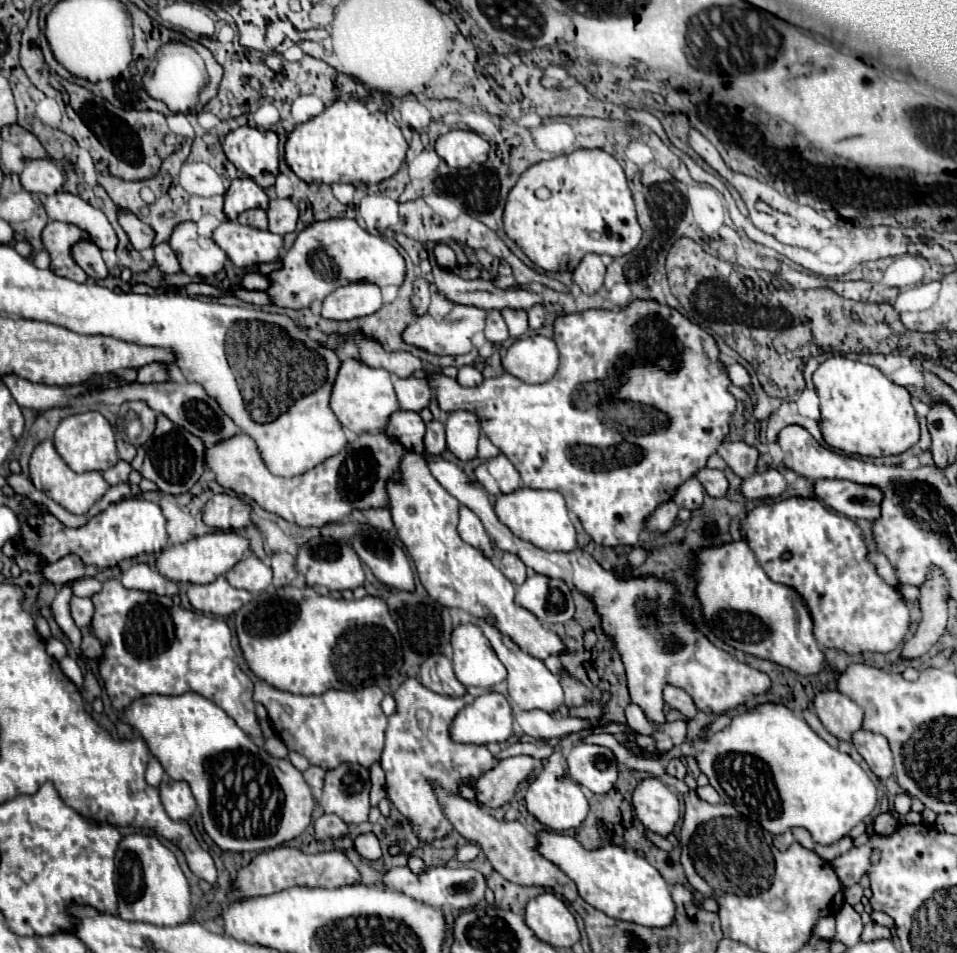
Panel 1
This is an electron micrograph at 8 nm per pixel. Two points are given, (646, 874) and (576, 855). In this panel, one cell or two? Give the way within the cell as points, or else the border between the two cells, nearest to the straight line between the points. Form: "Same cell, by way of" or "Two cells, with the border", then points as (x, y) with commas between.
Same cell, by way of (621, 875), (610, 877)

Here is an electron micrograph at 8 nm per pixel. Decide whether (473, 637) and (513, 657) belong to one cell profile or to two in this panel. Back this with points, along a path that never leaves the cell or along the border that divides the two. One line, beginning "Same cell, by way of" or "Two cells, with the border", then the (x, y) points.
Two cells, with the border (475, 622), (482, 629), (486, 639), (492, 644), (492, 649), (494, 649), (498, 659), (506, 667), (506, 671)

